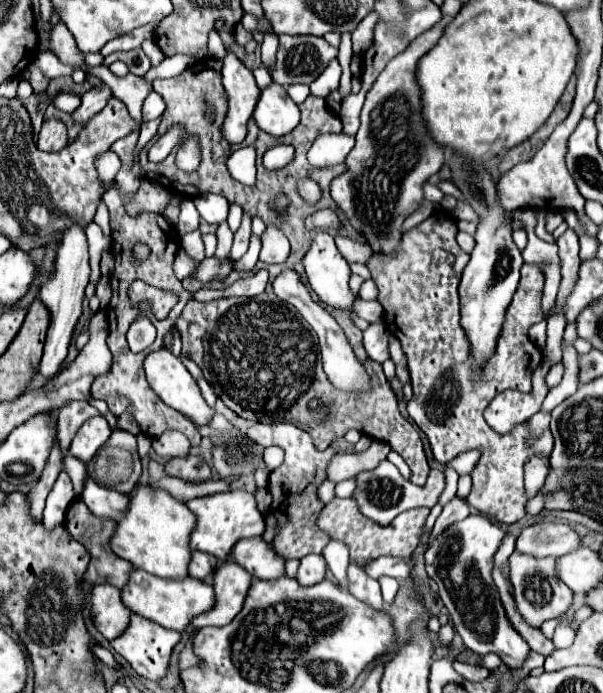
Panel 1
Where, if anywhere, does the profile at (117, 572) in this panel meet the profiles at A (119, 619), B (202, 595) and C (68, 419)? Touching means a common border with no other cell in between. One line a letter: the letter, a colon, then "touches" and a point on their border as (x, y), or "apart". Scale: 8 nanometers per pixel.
A: touches (108, 584)
B: touches (127, 580)
C: apart

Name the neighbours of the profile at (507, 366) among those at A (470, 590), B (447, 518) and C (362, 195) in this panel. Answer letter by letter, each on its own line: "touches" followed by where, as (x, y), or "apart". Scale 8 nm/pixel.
A: touches (488, 516)
B: touches (468, 504)
C: touches (396, 249)

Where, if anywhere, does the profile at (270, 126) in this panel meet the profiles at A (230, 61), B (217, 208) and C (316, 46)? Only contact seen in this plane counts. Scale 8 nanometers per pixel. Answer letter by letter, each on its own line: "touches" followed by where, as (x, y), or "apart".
A: touches (256, 103)
B: apart
C: touches (280, 84)

